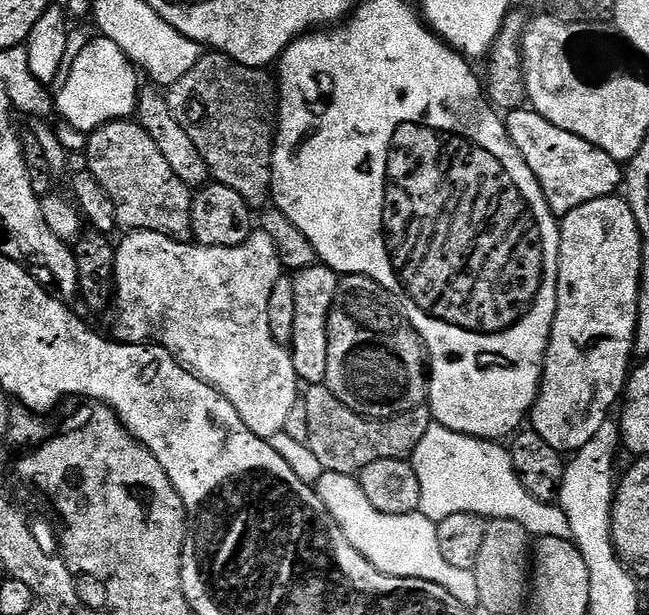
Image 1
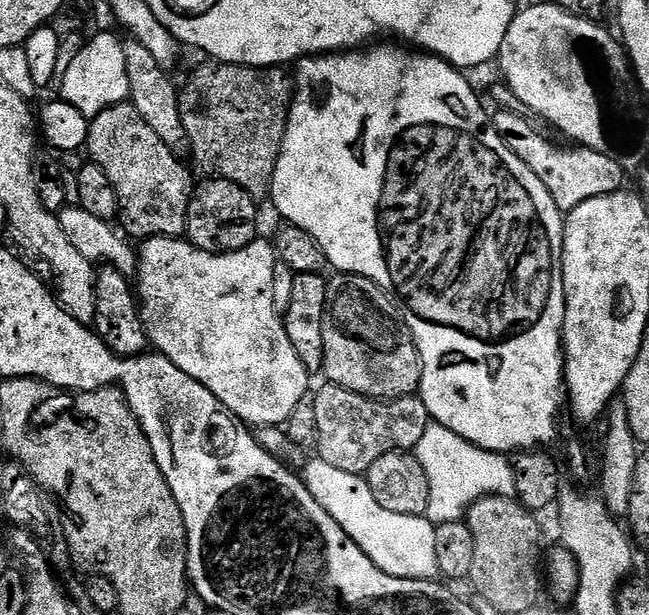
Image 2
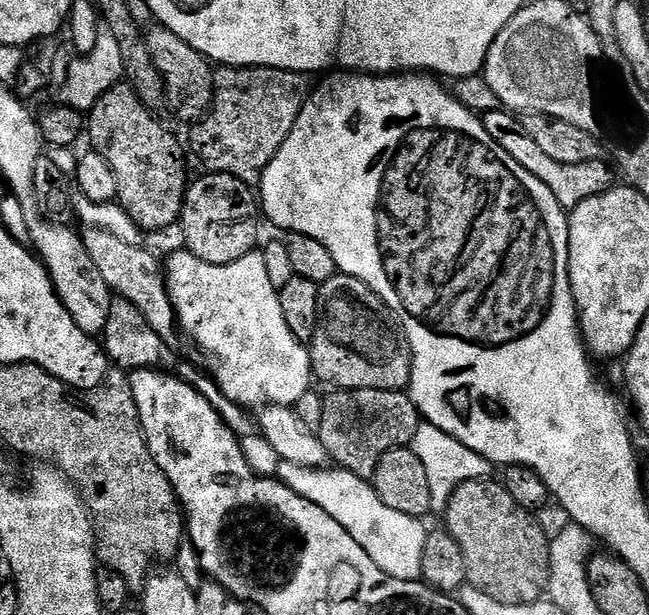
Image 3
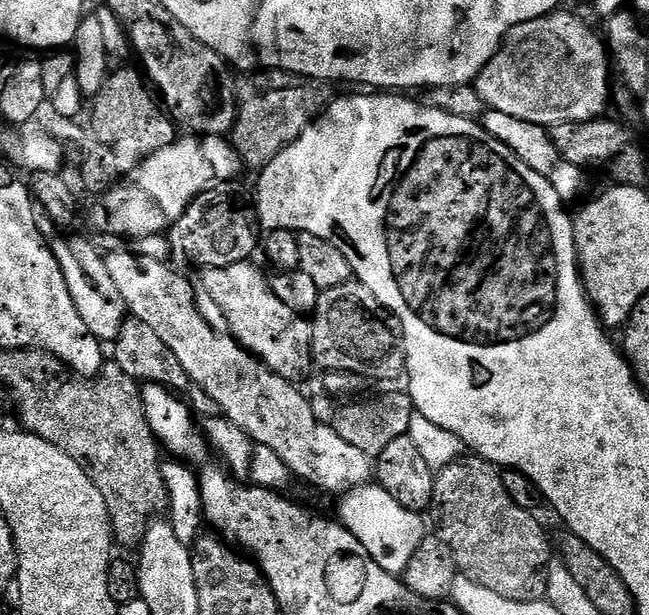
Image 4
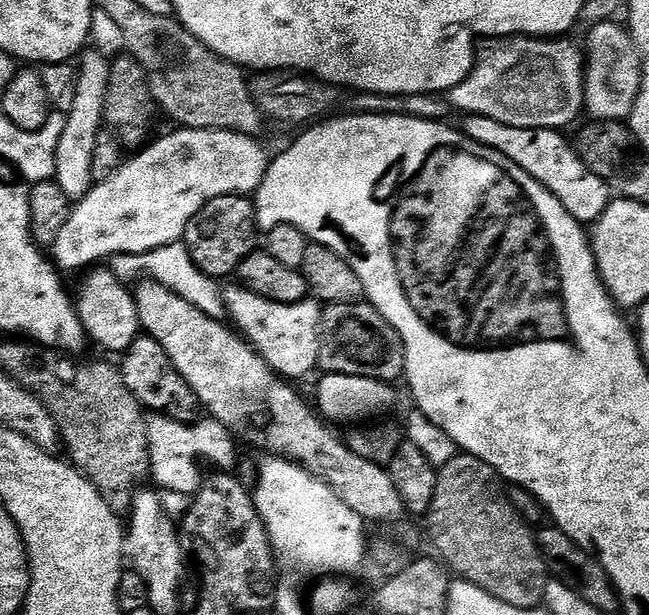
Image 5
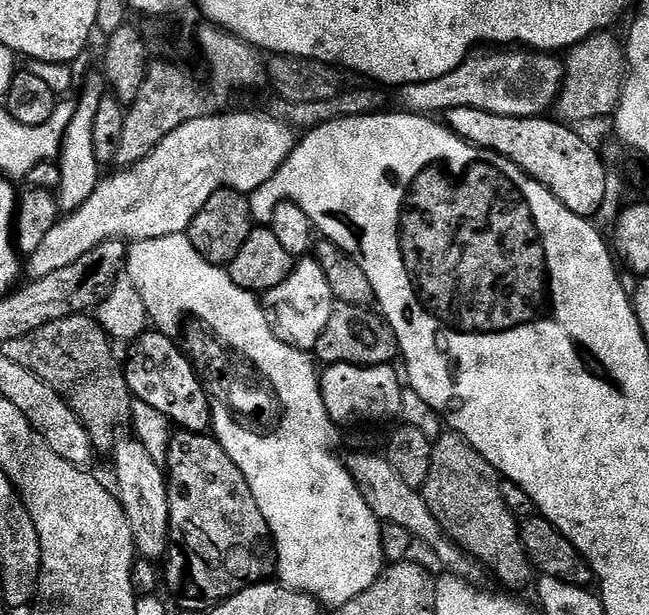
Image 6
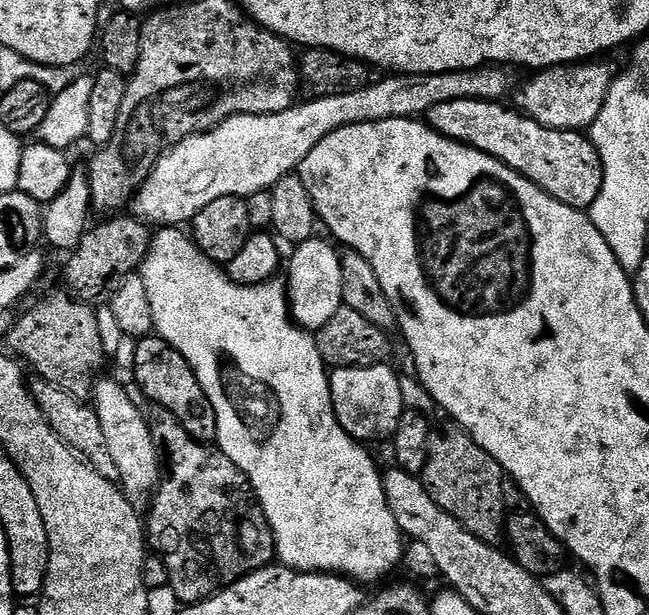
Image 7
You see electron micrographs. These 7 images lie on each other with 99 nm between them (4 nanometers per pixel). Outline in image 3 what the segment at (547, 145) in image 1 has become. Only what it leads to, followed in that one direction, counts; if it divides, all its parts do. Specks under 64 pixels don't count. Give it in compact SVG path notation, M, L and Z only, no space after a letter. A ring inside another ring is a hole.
M511 111L486 112L483 113L482 119L486 130L498 142L498 146L502 146L502 150L506 150L506 154L510 154L510 158L514 158L518 166L526 166L526 170L530 170L530 174L534 174L538 182L550 186L550 194L558 198L558 202L565 210L576 208L582 202L586 202L586 198L600 196L613 187L612 172L603 159L588 161L580 165L563 165L554 162L523 129L519 119Z

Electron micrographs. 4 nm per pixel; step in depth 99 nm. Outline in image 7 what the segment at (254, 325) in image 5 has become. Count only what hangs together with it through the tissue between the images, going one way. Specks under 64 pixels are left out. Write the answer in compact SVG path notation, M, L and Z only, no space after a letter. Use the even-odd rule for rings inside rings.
M313 238L295 245L292 261L287 261L288 280L286 291L288 293L288 307L290 315L299 327L315 334L338 314L344 303L342 294L342 262L335 243L327 244L321 238Z

